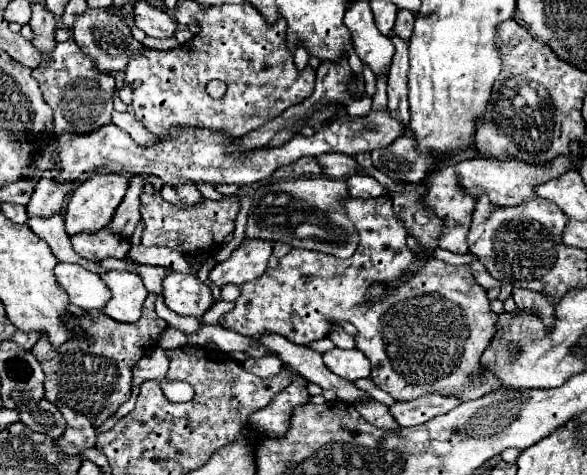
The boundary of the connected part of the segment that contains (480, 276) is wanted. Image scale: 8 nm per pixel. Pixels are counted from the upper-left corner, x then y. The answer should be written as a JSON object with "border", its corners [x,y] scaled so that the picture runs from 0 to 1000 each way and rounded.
{"border":[[[809,547],[809,552],[796,556],[796,560],[802,564],[802,573],[806,573],[806,581],[809,581],[813,598],[816,598],[816,602],[823,602],[826,611],[843,606],[843,602],[853,602],[853,594],[850,594],[850,589],[843,589],[843,585],[840,585],[826,564],[823,564],[823,556],[819,556],[816,547]]]}

